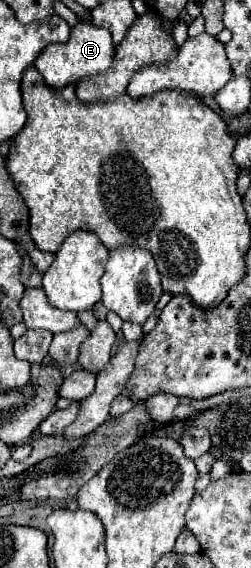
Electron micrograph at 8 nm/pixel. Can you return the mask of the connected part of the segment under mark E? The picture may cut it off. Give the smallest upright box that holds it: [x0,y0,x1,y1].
[35,20,113,88]

